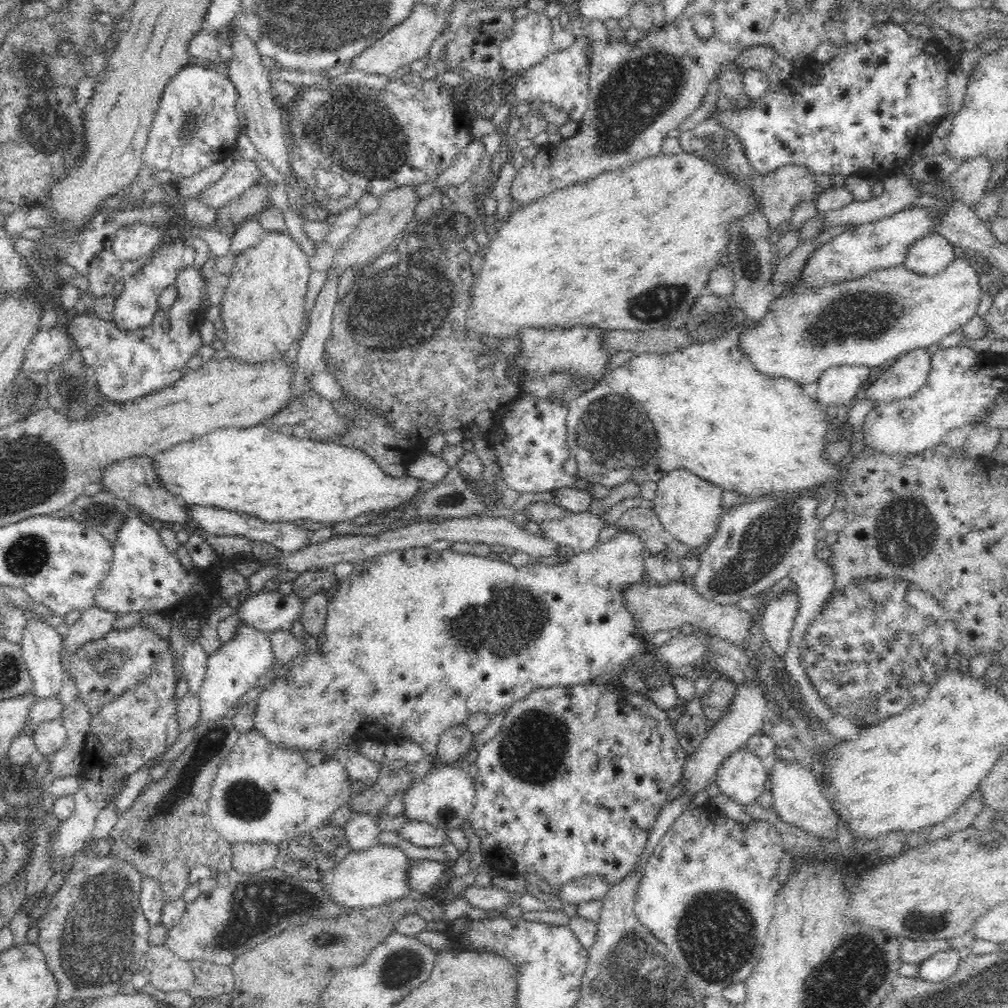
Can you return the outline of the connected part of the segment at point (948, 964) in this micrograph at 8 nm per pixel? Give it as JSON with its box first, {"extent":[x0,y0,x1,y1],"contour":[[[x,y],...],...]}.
{"extent":[918,950,961,982],"contour":[[[958,950],[936,952],[918,964],[918,977],[929,982],[950,980],[956,974],[961,960]]]}

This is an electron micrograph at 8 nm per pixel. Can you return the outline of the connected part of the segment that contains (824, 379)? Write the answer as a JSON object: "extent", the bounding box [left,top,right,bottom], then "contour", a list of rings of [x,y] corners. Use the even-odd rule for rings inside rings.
{"extent":[817,365,870,406],"contour":[[[840,365],[827,368],[817,380],[817,402],[826,406],[847,405],[870,376],[866,366]]]}

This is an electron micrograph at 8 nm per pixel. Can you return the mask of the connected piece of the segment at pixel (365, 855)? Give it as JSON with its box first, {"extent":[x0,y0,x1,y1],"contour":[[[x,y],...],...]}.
{"extent":[323,844,411,909],"contour":[[[376,844],[366,850],[350,851],[330,871],[328,881],[323,880],[323,887],[334,905],[342,909],[378,907],[398,900],[411,891],[407,873],[411,860],[400,847],[391,844]]]}

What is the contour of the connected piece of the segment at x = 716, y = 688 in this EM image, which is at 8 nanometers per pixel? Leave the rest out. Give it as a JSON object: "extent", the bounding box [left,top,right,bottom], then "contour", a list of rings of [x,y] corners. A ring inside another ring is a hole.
{"extent":[700,677,737,723],"contour":[[[714,677],[712,686],[700,697],[703,704],[705,719],[715,723],[728,712],[728,705],[735,697],[737,687],[730,680]]]}

